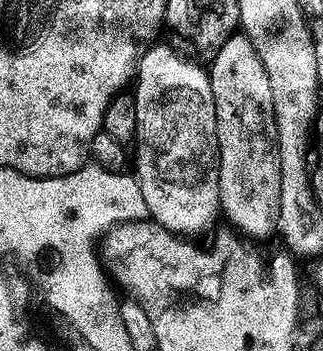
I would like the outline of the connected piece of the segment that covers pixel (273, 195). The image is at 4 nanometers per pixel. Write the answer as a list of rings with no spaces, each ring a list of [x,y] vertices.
[[[234,34],[216,51],[207,73],[214,94],[216,133],[220,143],[220,211],[223,219],[228,219],[233,224],[229,225],[249,241],[275,237],[282,174],[280,152],[276,149],[274,94],[270,94],[266,66],[262,66],[262,58],[258,58],[258,50],[254,50],[250,38]]]

